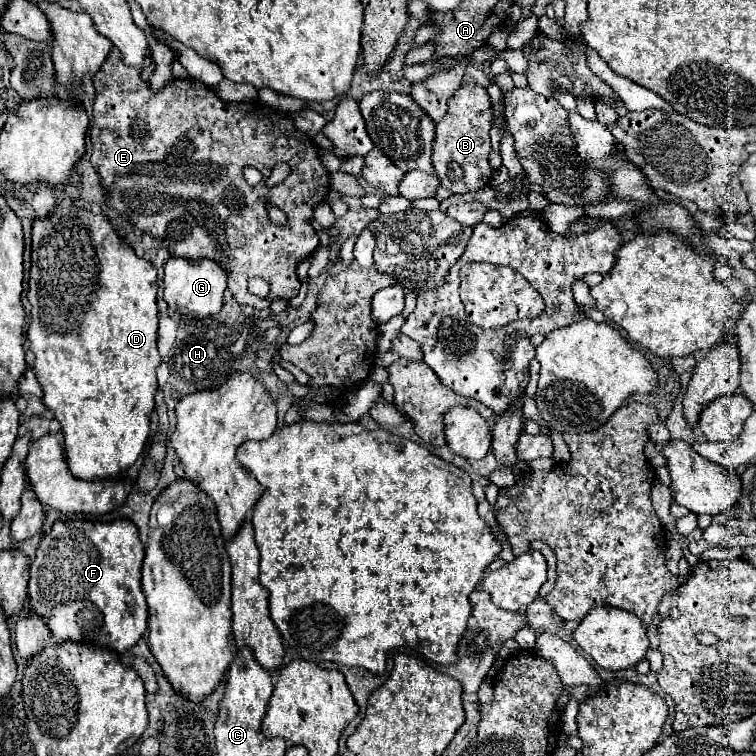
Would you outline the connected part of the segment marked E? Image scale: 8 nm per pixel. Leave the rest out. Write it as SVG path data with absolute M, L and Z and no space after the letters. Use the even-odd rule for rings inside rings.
M114 46L93 81L95 103L93 127L89 133L93 143L91 163L101 175L109 205L119 213L129 213L131 225L159 241L173 257L217 261L229 275L229 291L239 305L267 309L275 299L293 299L301 285L295 273L297 263L311 257L319 245L319 237L309 219L313 219L315 207L325 201L331 189L331 177L319 159L319 147L293 125L293 119L287 113L275 111L259 99L245 101L245 107L243 103L227 103L197 79L173 79L163 89L153 91L141 81L141 72L142 68L125 65L120 51ZM281 161L289 163L291 173L283 183L267 187L273 167ZM245 167L259 169L263 181L259 185L249 185L243 179ZM265 199L269 199L273 207L285 211L287 223L283 227L271 223ZM253 277L261 277L269 283L269 297L261 299L247 291L247 283Z

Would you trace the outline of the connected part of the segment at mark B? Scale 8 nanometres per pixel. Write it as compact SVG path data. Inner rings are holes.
M468 84L459 88L441 123L437 123L437 139L433 143L433 167L439 175L441 186L453 194L477 191L488 185L493 175L489 165L489 129L491 129L491 101L486 88Z

